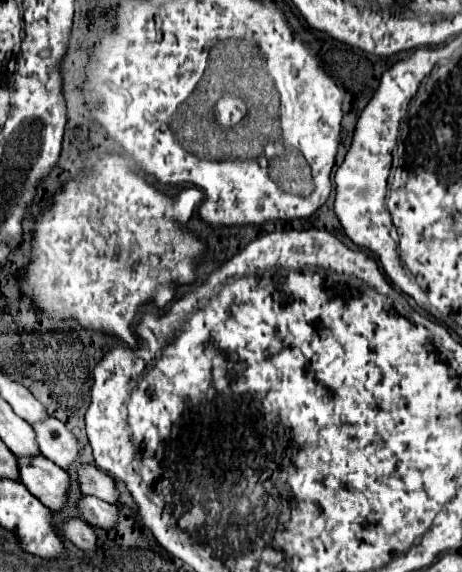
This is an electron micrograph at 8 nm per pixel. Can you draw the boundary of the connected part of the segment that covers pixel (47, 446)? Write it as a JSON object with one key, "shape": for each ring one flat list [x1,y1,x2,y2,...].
{"shape":[[47,418,43,424,35,424,33,428,45,458,63,470,69,470,73,464,77,464,77,458,81,454,79,440,65,428,63,422,57,418]]}

